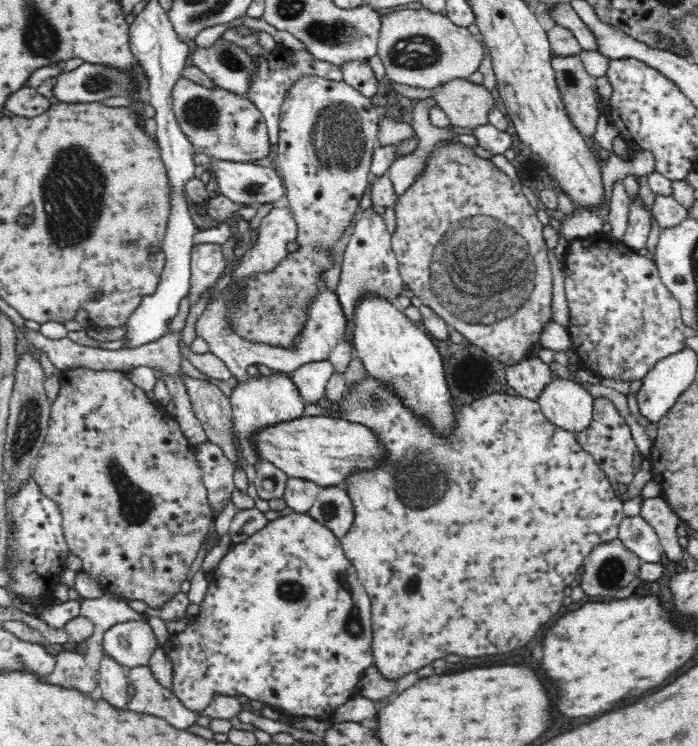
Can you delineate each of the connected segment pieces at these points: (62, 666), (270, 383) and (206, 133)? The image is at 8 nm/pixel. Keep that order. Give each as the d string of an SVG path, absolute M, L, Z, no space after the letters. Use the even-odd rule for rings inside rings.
M62 652L55 656L54 670L42 679L48 684L88 694L97 686L97 671L86 666L84 655Z
M275 373L274 376L255 379L250 377L248 381L238 382L229 396L232 407L233 428L239 440L241 454L245 458L246 464L257 467L262 459L258 457L258 451L254 447L254 434L258 430L280 422L290 422L304 416L304 401L293 385L289 375Z
M180 77L172 91L173 110L183 134L198 154L212 156L215 160L252 163L254 160L266 159L270 152L270 137L262 113L248 101L245 95L236 95L224 88L206 88L188 78Z

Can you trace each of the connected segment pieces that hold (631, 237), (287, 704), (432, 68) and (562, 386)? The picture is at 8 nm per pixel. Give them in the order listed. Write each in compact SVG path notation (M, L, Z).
M638 195L629 204L628 230L624 234L623 244L636 252L646 247L651 228L652 215Z
M294 512L278 517L269 521L264 528L249 536L244 542L233 544L227 554L220 558L218 566L209 573L208 590L199 606L200 613L194 617L193 621L188 622L183 632L172 636L163 648L172 661L172 691L183 702L185 708L196 714L202 713L206 709L213 696L226 694L226 696L246 696L251 700L260 700L283 714L297 718L314 717L321 721L330 720L336 708L346 704L348 700L358 694L358 682L360 682L364 670L374 664L370 597L364 586L360 584L357 570L344 553L340 539L308 513Z
M422 6L383 14L377 56L390 80L414 88L432 90L455 78L468 78L478 70L485 56L481 39L468 31L467 27L456 26L444 13L434 14Z
M556 377L538 396L544 416L556 427L576 435L592 422L595 398L578 381Z

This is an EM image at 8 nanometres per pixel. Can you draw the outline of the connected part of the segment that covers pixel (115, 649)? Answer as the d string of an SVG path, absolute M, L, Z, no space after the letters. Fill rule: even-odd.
M138 620L114 624L102 643L104 653L128 668L148 665L154 649L160 648L148 622Z

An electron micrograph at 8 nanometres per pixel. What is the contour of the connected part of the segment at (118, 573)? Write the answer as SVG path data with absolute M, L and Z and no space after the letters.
M72 368L60 373L61 388L55 402L51 404L49 426L44 444L40 447L36 460L37 467L32 478L40 491L54 500L62 513L62 530L70 552L82 559L82 570L99 582L105 593L113 593L128 601L140 600L150 609L160 609L181 592L182 581L187 580L188 570L198 556L198 550L207 537L213 514L208 503L207 488L202 480L202 471L195 457L195 449L180 430L176 419L164 408L156 407L148 394L130 382L124 371L91 370Z

